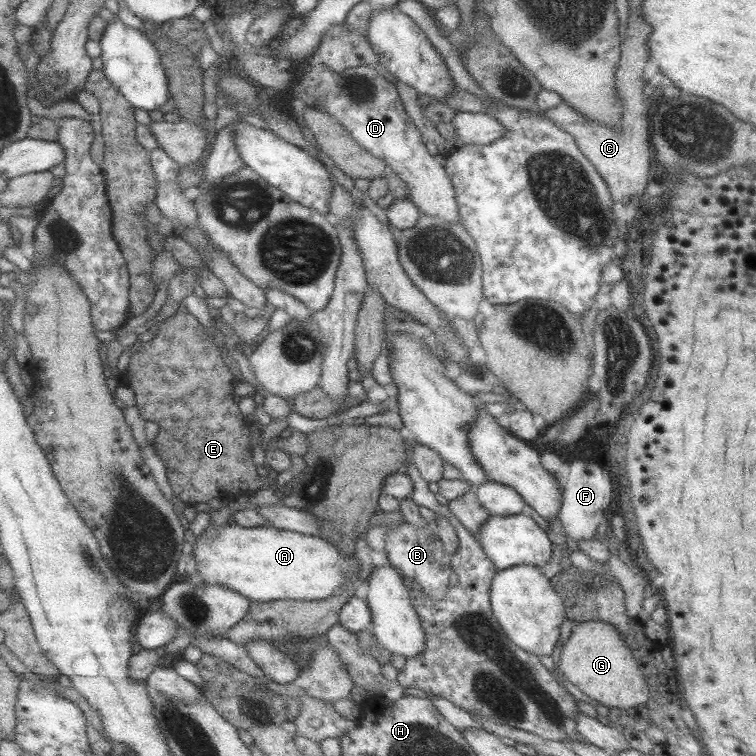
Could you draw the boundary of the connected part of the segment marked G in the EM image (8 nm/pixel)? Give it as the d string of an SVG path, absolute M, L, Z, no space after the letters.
M595 620L577 622L572 627L572 631L559 654L558 669L562 672L564 678L567 678L573 686L576 686L585 696L598 704L603 704L608 708L623 708L623 710L631 707L641 707L644 710L647 708L647 706L637 706L637 704L645 704L649 700L649 684L641 675L641 671L637 669L637 664L631 657L631 652L624 640L611 624Z

